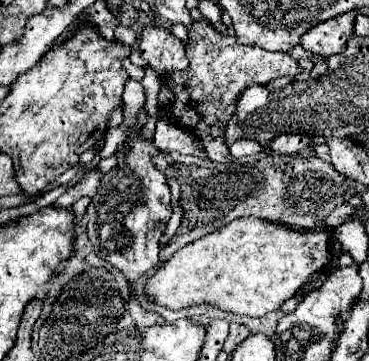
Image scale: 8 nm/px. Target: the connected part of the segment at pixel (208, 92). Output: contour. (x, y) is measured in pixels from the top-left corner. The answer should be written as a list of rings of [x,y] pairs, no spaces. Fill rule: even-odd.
[[[193,21],[187,33],[189,33],[187,39],[189,67],[185,71],[171,71],[171,75],[163,75],[163,85],[171,89],[173,101],[161,109],[165,111],[171,123],[181,127],[185,133],[191,133],[195,141],[199,141],[199,145],[203,147],[205,155],[211,161],[225,163],[233,159],[229,145],[225,143],[223,135],[219,137],[207,135],[209,127],[217,123],[223,123],[227,127],[227,119],[235,115],[237,99],[247,87],[271,83],[279,77],[297,77],[301,73],[299,61],[291,59],[289,53],[263,51],[259,47],[247,47],[235,43],[235,35],[229,37],[221,35],[207,21]],[[197,127],[199,127],[199,135],[197,135]]]

